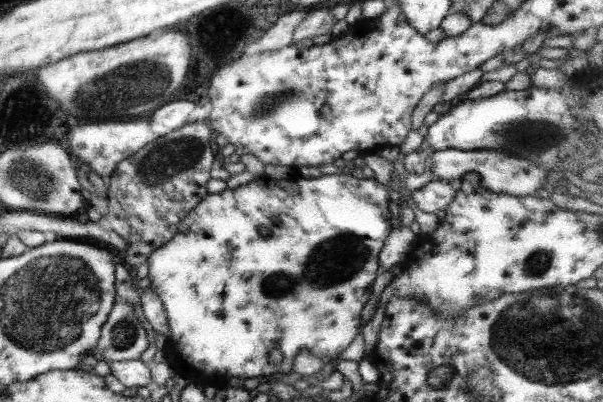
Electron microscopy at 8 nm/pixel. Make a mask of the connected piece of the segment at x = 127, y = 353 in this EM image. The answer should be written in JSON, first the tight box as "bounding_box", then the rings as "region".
{"bounding_box":[96,296,149,363],"region":[[[115,296],[101,325],[96,349],[102,351],[107,363],[142,359],[149,353],[146,330],[134,315],[132,306]]]}

